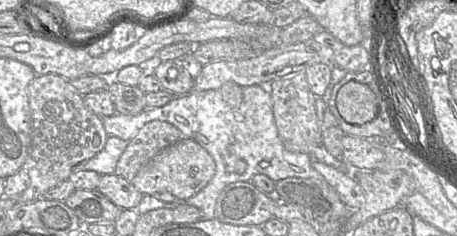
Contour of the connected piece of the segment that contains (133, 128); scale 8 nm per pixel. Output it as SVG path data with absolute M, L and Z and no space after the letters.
M266 85L243 87L243 101L238 110L232 110L226 104L219 90L192 90L188 94L176 96L162 107L145 109L134 116L115 113L101 118L108 136L115 136L127 142L148 122L168 122L179 129L183 138L197 142L215 161L214 177L196 195L186 201L173 203L162 202L152 195L144 195L136 209L139 215L156 209L173 209L185 202L198 208L203 219L214 219L216 203L221 192L230 184L250 182L257 174L266 175L274 182L286 178L324 180L313 168L310 154L291 152L283 145L275 125L272 99Z

